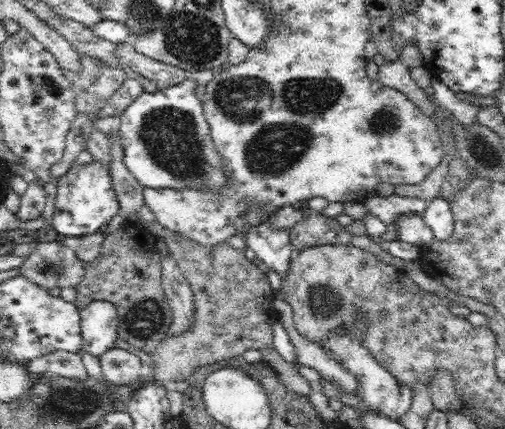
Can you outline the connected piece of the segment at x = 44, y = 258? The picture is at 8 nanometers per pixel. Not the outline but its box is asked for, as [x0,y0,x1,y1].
[18,235,84,289]

